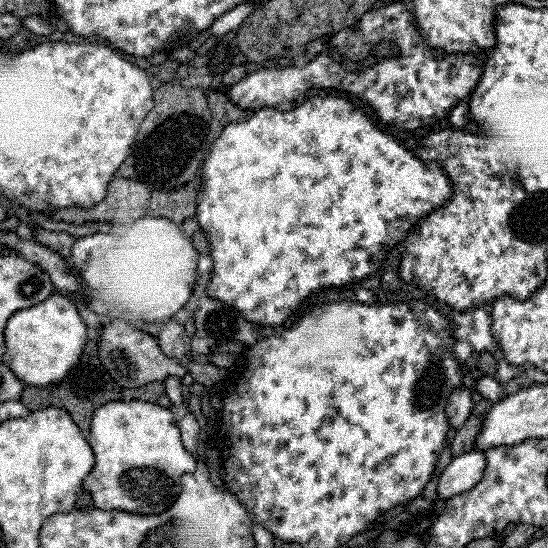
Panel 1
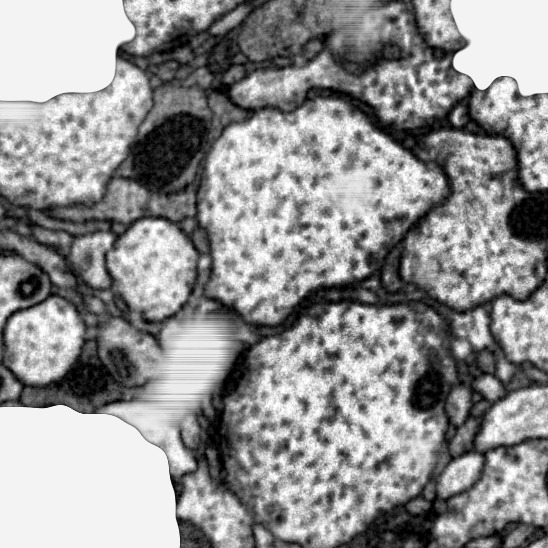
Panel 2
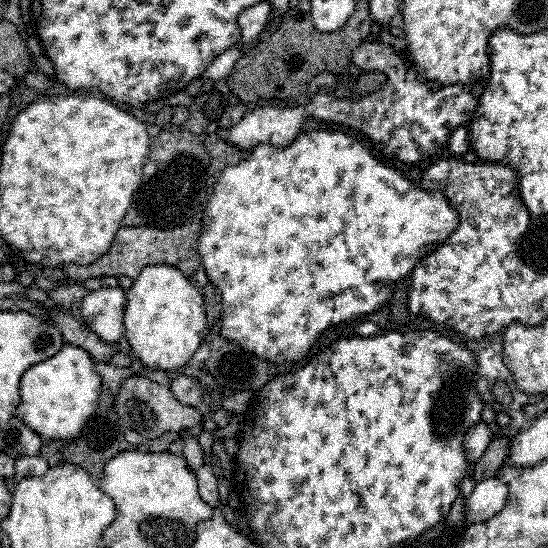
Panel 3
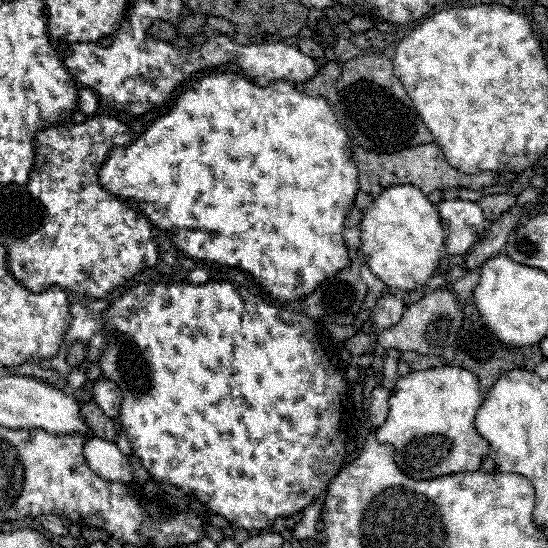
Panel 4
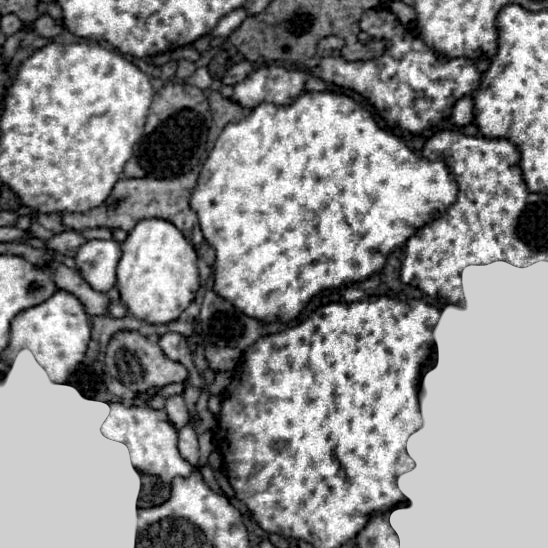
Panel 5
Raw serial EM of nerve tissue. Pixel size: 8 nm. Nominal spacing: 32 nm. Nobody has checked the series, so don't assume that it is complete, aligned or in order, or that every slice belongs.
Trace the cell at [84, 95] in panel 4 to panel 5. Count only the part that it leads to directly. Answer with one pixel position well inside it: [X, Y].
[463, 114]

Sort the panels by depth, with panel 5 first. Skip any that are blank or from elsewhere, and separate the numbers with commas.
5, 3, 4, 1, 2

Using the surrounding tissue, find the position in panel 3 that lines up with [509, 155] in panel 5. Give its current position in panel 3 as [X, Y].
[509, 180]

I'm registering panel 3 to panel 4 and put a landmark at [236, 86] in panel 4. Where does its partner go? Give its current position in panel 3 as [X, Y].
[309, 145]

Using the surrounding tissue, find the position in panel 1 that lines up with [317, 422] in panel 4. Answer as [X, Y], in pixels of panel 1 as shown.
[252, 449]

